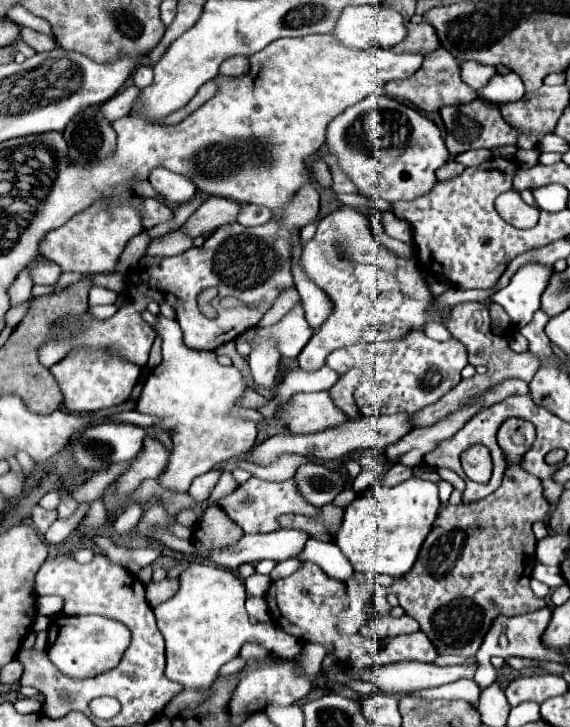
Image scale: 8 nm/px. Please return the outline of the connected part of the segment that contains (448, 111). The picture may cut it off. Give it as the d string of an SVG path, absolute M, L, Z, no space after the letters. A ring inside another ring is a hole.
M474 99L470 103L458 105L458 107L442 107L440 111L444 125L446 125L446 147L450 151L450 159L462 151L468 149L496 149L504 145L518 145L518 129L510 127L506 119L502 119L500 105L494 101L484 101L484 99Z

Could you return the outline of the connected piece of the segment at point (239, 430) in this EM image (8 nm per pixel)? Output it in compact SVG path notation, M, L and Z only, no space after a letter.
M156 315L156 331L162 337L162 363L147 378L136 411L154 415L154 427L166 429L172 439L172 455L158 483L170 491L188 491L194 477L254 447L254 423L232 415L242 391L246 391L246 379L236 367L220 365L216 353L188 349L182 343L182 331L176 319Z

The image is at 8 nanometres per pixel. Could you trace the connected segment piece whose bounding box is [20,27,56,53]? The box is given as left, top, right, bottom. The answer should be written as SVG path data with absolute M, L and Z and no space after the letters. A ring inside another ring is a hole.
M22 27L20 29L20 37L22 37L24 43L28 43L38 53L40 51L52 51L52 49L56 49L56 41L54 41L52 35L42 35L42 33L36 33L32 29Z

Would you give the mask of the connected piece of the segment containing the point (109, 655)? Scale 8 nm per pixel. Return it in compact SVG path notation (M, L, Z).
M58 615L56 619L52 619L48 627L46 655L62 673L84 679L116 667L128 645L130 645L130 631L114 619L98 615L84 615L84 617Z

